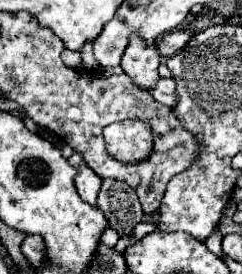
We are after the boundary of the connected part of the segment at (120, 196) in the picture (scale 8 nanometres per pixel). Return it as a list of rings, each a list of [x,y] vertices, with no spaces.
[[[103,179],[97,207],[103,209],[109,227],[115,229],[119,237],[131,235],[135,225],[143,219],[143,209],[139,205],[135,191],[127,187],[123,181]]]

